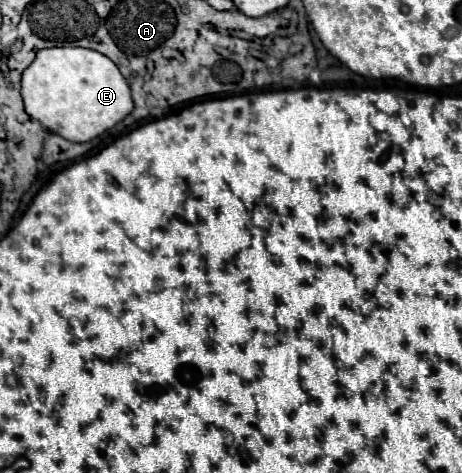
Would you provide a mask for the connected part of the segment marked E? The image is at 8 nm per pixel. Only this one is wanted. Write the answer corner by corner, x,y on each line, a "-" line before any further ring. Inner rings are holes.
78,46
38,50
34,62
22,74
22,98
32,118
70,142
88,142
100,136
134,108
130,86
118,66
108,56

